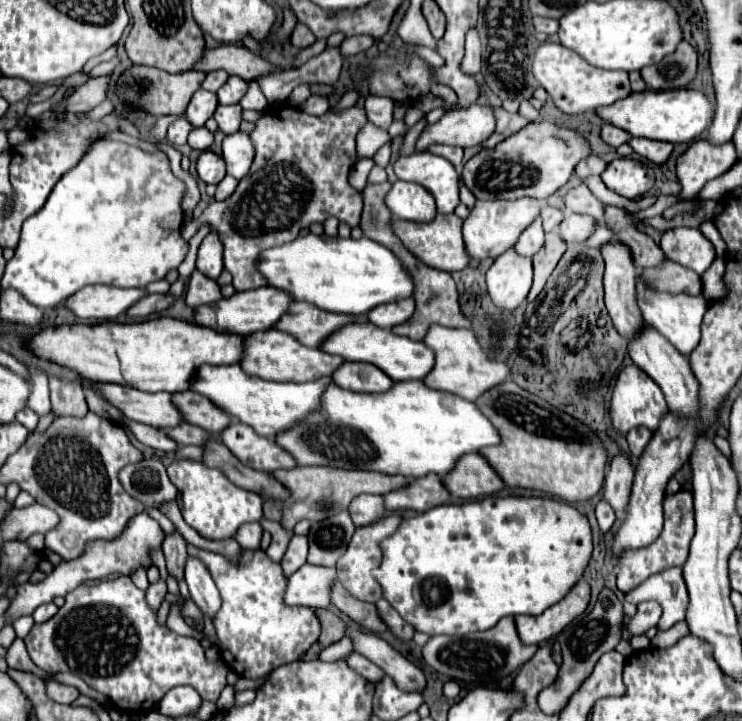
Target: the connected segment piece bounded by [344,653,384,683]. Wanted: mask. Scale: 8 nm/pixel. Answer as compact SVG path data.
M348 653L348 655L344 657L344 661L346 661L346 665L348 665L350 669L354 669L360 677L364 677L364 679L368 679L368 681L372 681L372 683L376 683L378 679L384 677L384 671L382 671L380 667L374 667L372 661L364 659L364 657L358 655L358 653Z

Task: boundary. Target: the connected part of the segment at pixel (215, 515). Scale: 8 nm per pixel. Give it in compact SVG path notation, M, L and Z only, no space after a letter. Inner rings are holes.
M176 459L168 465L168 477L178 487L182 495L182 517L206 539L226 539L236 533L242 523L260 521L262 517L262 499L260 495L236 487L226 479L226 475L216 467L206 467L202 461Z

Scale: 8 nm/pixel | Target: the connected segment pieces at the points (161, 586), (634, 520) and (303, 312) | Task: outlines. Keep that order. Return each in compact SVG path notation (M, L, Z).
M164 579L152 583L152 585L148 587L148 591L146 591L146 601L148 601L148 605L150 605L152 609L158 609L160 603L162 603L162 599L166 597L166 593L168 593L168 587L166 587L166 581L164 581Z
M668 413L662 419L658 431L654 431L654 437L646 445L644 453L640 455L636 463L636 477L634 477L634 485L630 491L630 499L624 509L622 525L612 541L614 561L618 561L624 555L624 551L636 551L636 549L652 545L662 533L662 501L666 495L666 485L690 457L690 451L694 447L694 437L696 437L694 435L696 431L692 425L694 423L688 423L688 421L680 423Z
M296 301L292 303L290 311L278 321L276 327L280 331L294 335L306 347L320 347L322 341L326 341L326 337L330 337L334 331L356 321L366 321L366 319L356 315L330 313L312 303Z

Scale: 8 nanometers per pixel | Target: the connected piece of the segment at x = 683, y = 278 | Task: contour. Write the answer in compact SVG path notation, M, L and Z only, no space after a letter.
M666 261L660 269L642 269L642 277L660 291L682 291L688 295L702 295L702 279L698 273Z

